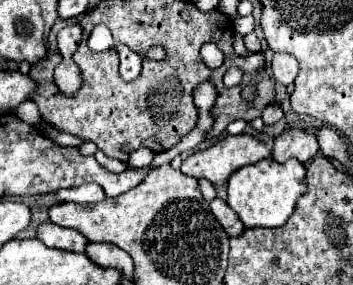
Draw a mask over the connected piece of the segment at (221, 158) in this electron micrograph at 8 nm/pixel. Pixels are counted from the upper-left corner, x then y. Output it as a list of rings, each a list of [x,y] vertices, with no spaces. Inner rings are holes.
[[[226,136],[210,148],[190,154],[182,164],[182,172],[186,176],[206,178],[212,184],[226,184],[232,172],[248,164],[256,164],[266,156],[270,156],[270,150],[254,136]]]

